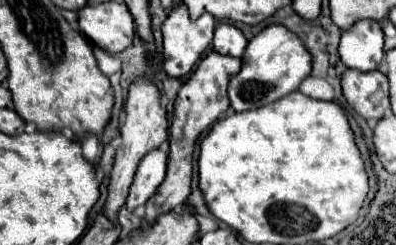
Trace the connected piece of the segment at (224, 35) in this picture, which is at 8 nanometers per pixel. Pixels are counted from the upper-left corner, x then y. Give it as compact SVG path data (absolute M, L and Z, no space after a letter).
M223 23L215 29L215 37L213 37L213 51L215 53L241 57L245 47L247 47L247 39L237 27Z

